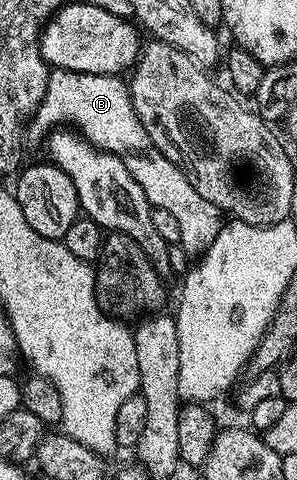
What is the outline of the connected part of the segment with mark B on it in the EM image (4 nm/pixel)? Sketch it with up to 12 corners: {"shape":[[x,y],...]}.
{"shape":[[53,69],[39,106],[120,157],[180,248],[204,254],[222,210],[149,141],[117,75]]}

